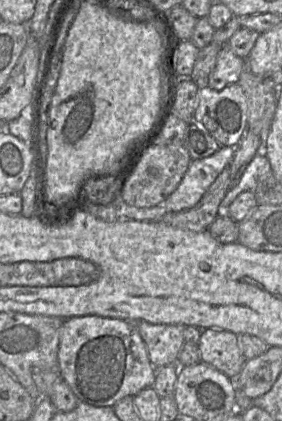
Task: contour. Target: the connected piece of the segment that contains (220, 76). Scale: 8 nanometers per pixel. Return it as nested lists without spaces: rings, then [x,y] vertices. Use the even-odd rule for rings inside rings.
[[[226,43],[222,46],[215,67],[205,84],[213,90],[220,91],[228,85],[237,83],[243,68],[244,59],[236,56]]]

